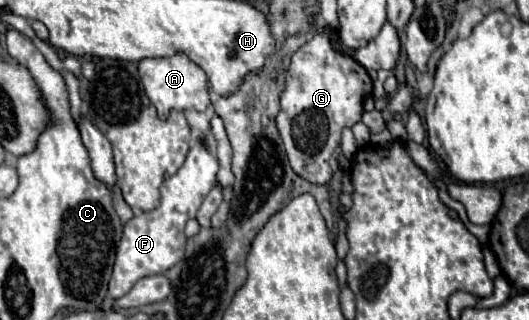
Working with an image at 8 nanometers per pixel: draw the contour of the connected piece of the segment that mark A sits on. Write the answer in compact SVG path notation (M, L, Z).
M177 53L173 57L163 57L163 59L143 59L139 63L139 75L145 87L145 95L157 107L161 119L167 119L169 111L173 109L205 111L211 105L207 73L201 67L197 67L193 61L189 61L183 53Z

